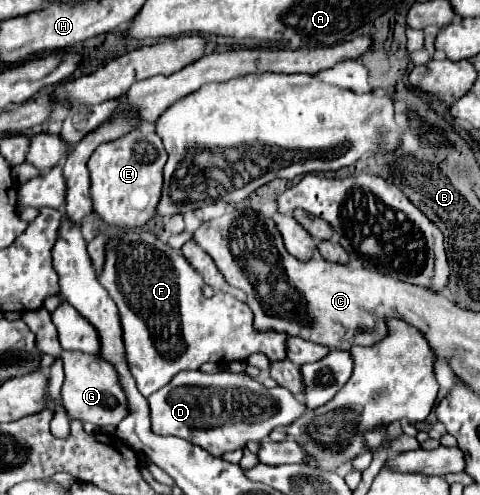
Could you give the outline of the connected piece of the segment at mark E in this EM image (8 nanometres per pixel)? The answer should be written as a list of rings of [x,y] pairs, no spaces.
[[[153,127],[135,129],[121,139],[97,147],[97,151],[89,159],[93,211],[109,225],[147,225],[155,217],[161,199],[165,161],[167,151]]]

